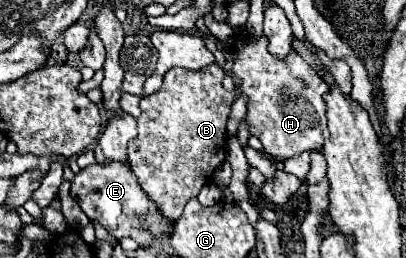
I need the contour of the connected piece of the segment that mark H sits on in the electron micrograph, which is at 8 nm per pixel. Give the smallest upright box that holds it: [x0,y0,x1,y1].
[233,35,329,157]

